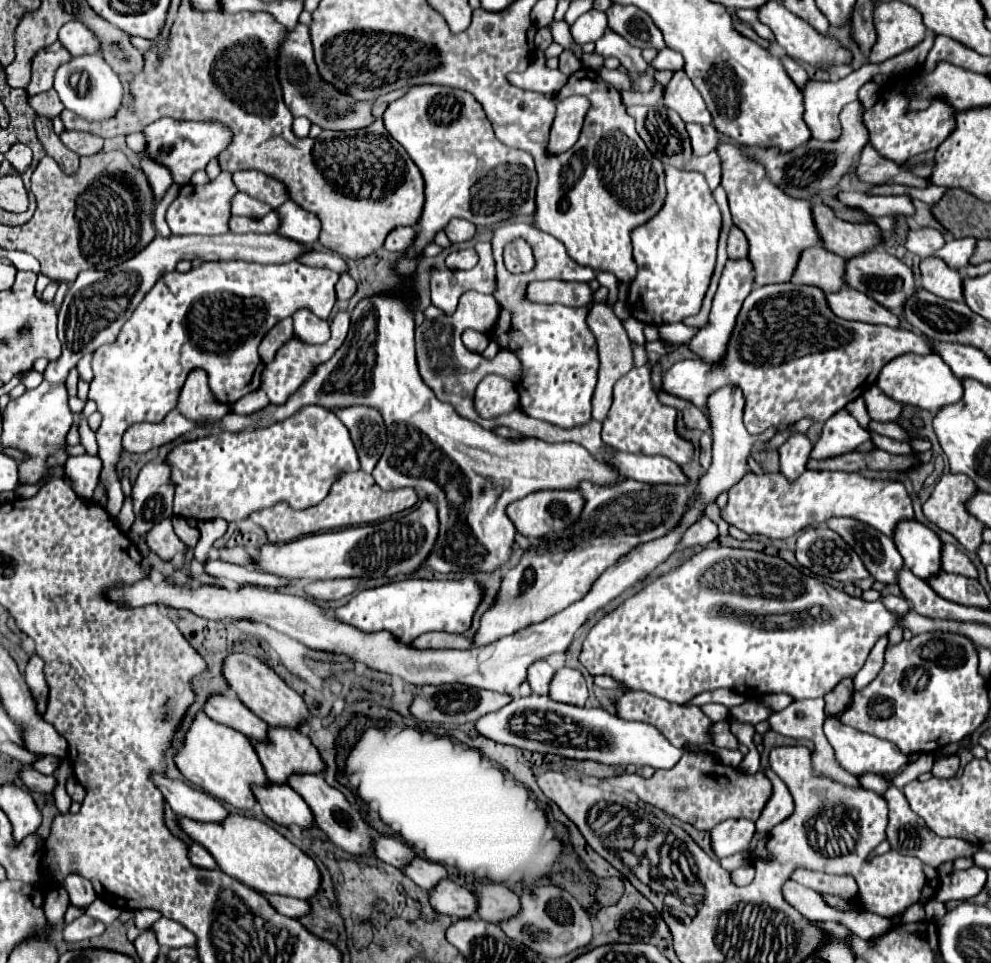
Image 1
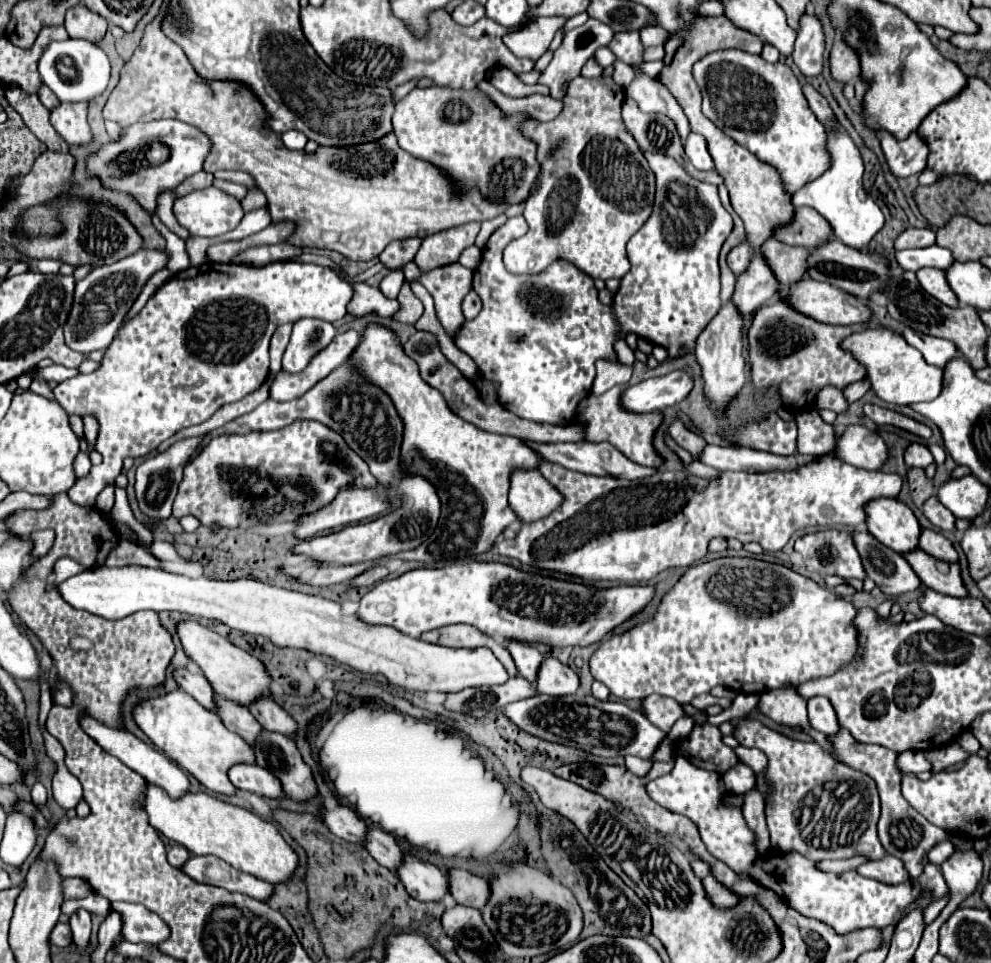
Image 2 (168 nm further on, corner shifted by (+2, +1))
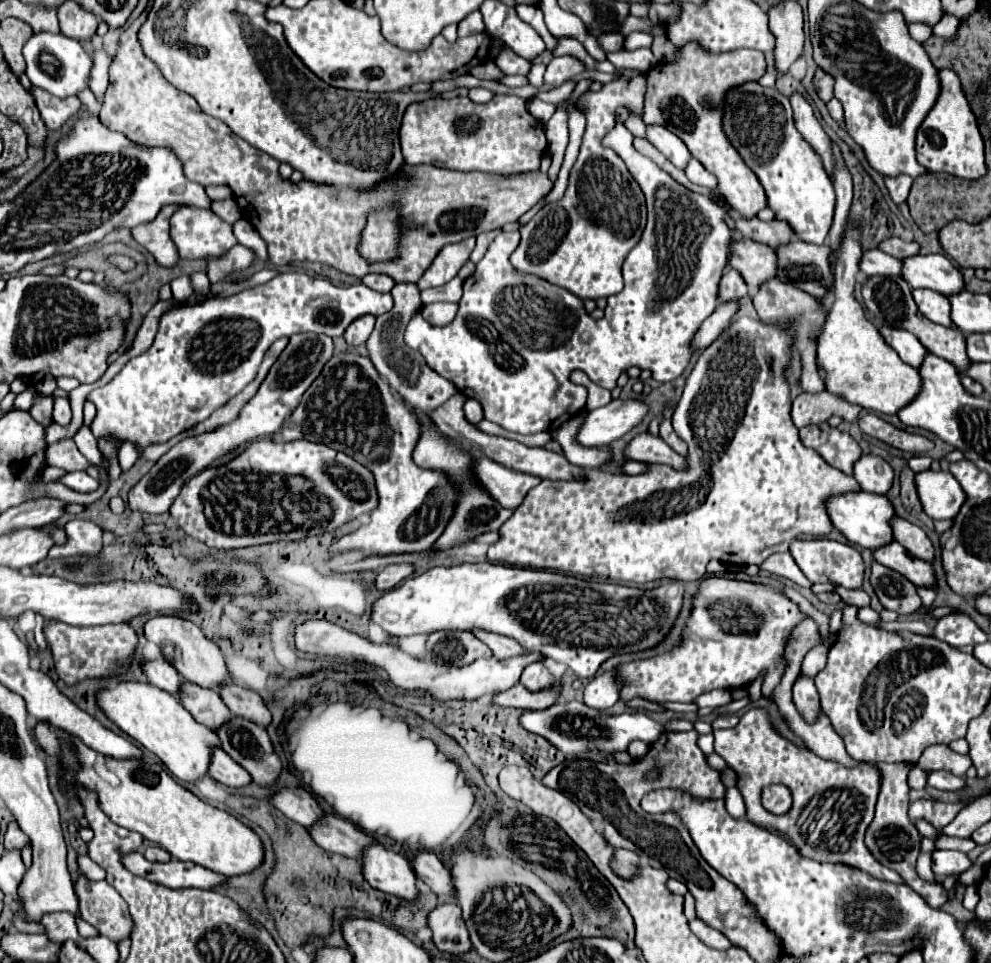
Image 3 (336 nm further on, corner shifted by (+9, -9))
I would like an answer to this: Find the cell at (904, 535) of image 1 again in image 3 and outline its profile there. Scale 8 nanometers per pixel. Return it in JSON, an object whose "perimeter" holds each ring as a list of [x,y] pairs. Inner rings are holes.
{"perimeter":[[[870,492],[838,494],[838,496],[828,498],[826,510],[828,510],[828,516],[832,520],[832,526],[838,532],[842,532],[848,538],[848,542],[852,542],[852,544],[876,550],[876,548],[892,542],[890,520],[894,518],[894,508],[892,508],[892,504],[888,502],[886,496],[870,494]]]}

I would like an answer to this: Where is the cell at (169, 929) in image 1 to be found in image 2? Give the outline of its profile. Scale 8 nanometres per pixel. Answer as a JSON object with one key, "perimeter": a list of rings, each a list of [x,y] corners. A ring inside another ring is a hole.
{"perimeter":[[[113,902],[111,904],[113,910],[121,912],[125,924],[123,924],[123,936],[129,942],[147,942],[147,944],[159,944],[163,940],[167,940],[167,936],[171,934],[171,930],[167,928],[167,924],[163,924],[163,920],[147,910],[141,904],[127,904],[127,902]]]}

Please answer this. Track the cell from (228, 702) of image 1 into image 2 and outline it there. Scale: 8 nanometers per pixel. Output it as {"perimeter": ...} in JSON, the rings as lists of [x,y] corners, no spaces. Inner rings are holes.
{"perimeter":[[[189,668],[175,670],[175,680],[181,690],[191,694],[207,710],[215,712],[215,692],[213,692],[211,684],[207,684],[207,678],[199,670],[189,670]]]}

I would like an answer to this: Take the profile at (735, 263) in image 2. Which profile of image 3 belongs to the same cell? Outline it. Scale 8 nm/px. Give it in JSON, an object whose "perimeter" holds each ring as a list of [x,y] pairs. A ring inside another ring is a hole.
{"perimeter":[[[728,270],[720,282],[718,302],[732,302],[746,296],[746,282],[736,270]]]}

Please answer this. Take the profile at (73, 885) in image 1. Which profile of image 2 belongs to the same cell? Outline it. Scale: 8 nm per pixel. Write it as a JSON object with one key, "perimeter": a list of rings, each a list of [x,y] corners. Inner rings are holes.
{"perimeter":[[[79,908],[79,912],[75,912],[69,920],[71,930],[73,930],[73,942],[79,946],[87,946],[89,942],[89,934],[91,934],[91,914],[83,908]]]}

